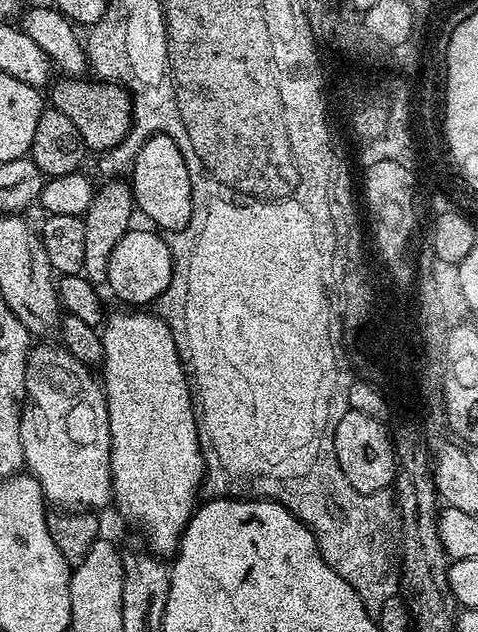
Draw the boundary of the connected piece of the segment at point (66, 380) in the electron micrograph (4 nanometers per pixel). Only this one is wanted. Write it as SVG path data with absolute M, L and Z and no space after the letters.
M50 342L39 343L42 344L39 348L31 347L26 357L26 407L20 422L24 464L51 505L62 510L99 510L112 500L106 393L99 377L84 362L74 358L64 346L46 343Z

